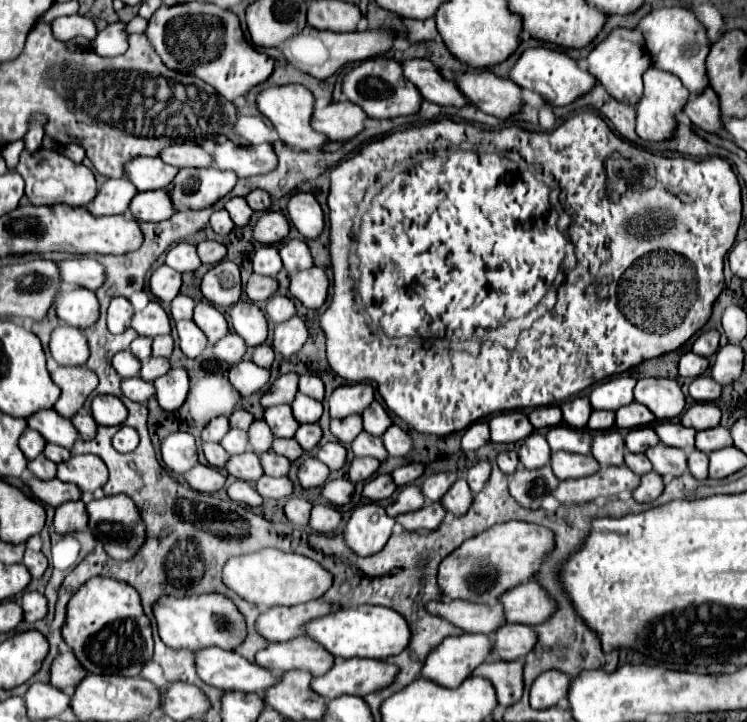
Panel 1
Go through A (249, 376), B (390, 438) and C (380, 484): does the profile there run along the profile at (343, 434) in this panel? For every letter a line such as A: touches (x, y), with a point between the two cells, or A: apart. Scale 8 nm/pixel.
A: apart
B: apart
C: apart

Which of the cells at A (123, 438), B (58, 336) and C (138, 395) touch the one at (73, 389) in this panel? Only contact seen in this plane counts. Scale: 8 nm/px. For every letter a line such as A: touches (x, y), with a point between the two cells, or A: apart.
A: apart
B: touches (71, 365)
C: apart

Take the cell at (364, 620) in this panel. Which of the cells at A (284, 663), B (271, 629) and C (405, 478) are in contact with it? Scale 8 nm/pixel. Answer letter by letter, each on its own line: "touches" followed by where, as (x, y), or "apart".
A: touches (319, 645)
B: touches (313, 618)
C: apart

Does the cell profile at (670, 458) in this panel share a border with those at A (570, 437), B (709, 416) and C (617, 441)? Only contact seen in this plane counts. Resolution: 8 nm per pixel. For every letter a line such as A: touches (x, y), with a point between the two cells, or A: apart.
A: apart
B: apart
C: apart

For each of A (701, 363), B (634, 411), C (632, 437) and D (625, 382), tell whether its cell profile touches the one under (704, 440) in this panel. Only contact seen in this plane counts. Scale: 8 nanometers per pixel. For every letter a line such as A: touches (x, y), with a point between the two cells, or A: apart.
A: apart
B: apart
C: apart
D: apart

